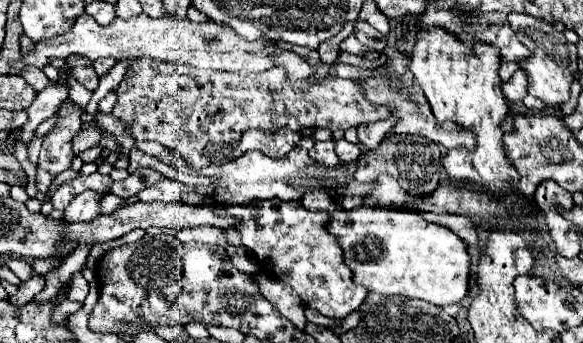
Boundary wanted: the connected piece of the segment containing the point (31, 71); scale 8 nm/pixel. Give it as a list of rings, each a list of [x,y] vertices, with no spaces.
[[[26,68],[26,72],[20,72],[22,76],[24,76],[24,80],[36,90],[36,92],[40,92],[40,90],[44,90],[46,86],[48,86],[48,78],[46,78],[46,74],[40,70],[40,68]]]

